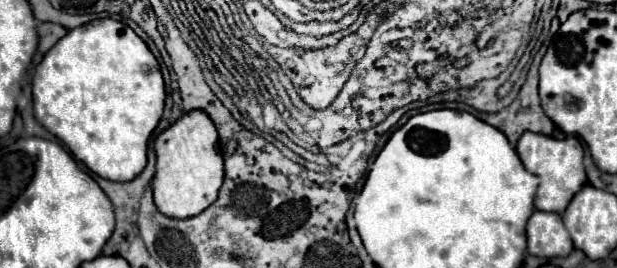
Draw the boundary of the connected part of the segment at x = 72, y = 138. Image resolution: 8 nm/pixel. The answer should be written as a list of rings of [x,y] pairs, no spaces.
[[[93,19],[71,29],[37,65],[33,75],[35,119],[61,139],[93,173],[111,181],[131,181],[147,163],[147,145],[165,107],[165,83],[155,55],[145,41],[115,19]]]

